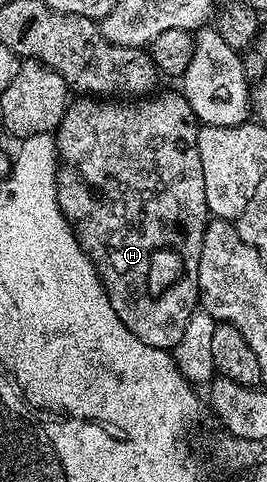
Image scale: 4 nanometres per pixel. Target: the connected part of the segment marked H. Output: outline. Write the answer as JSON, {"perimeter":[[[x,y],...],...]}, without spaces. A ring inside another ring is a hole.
{"perimeter":[[[181,92],[175,94],[151,93],[149,96],[130,100],[127,106],[117,106],[114,100],[99,100],[94,96],[78,96],[67,105],[64,116],[60,120],[54,134],[54,142],[58,145],[58,203],[70,225],[78,235],[78,243],[82,251],[92,260],[96,272],[106,289],[112,308],[116,308],[116,316],[144,344],[152,348],[173,351],[186,334],[189,320],[199,309],[198,273],[200,272],[200,252],[204,232],[208,225],[208,211],[204,196],[204,164],[200,164],[200,148],[198,147],[198,131],[200,121],[189,107],[188,100]]]}

